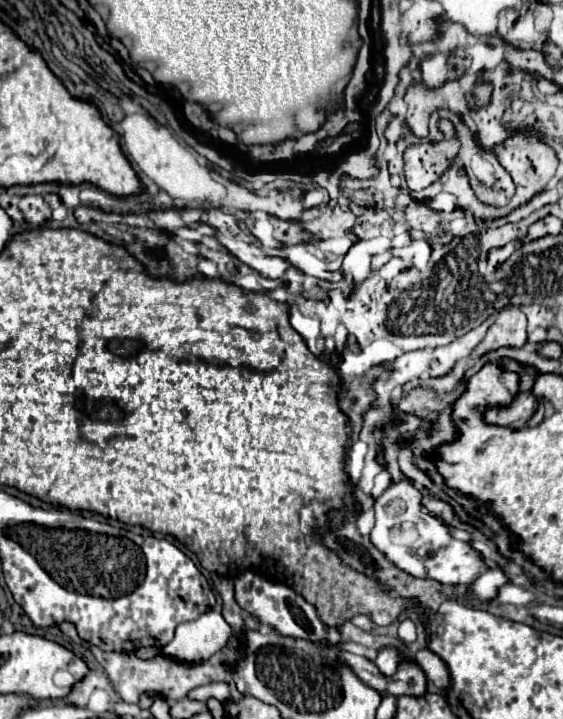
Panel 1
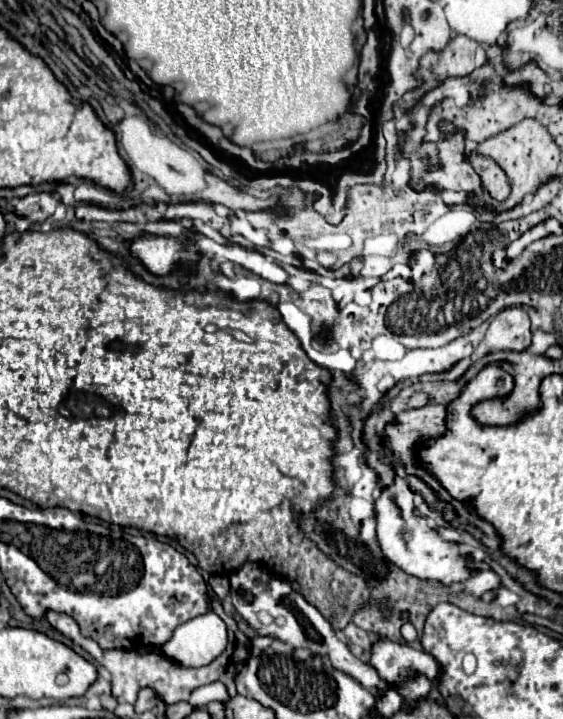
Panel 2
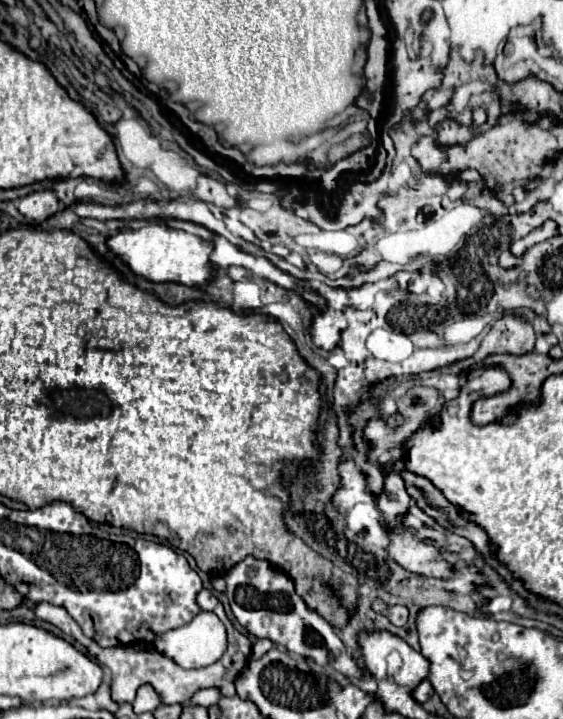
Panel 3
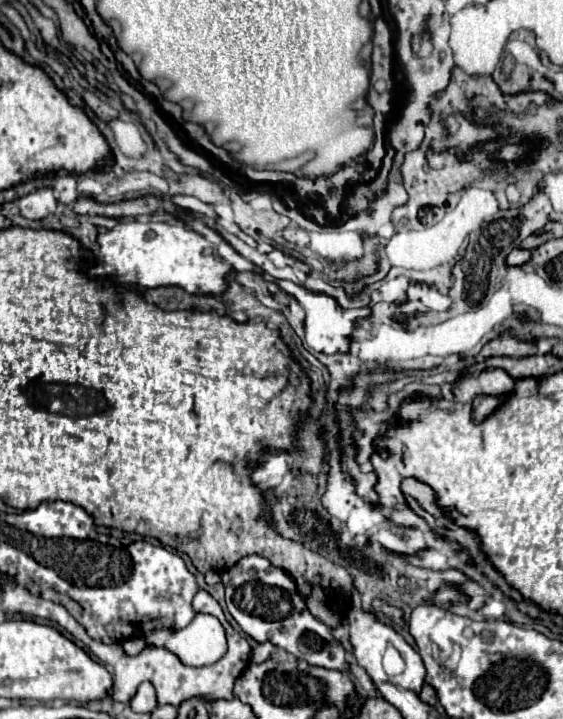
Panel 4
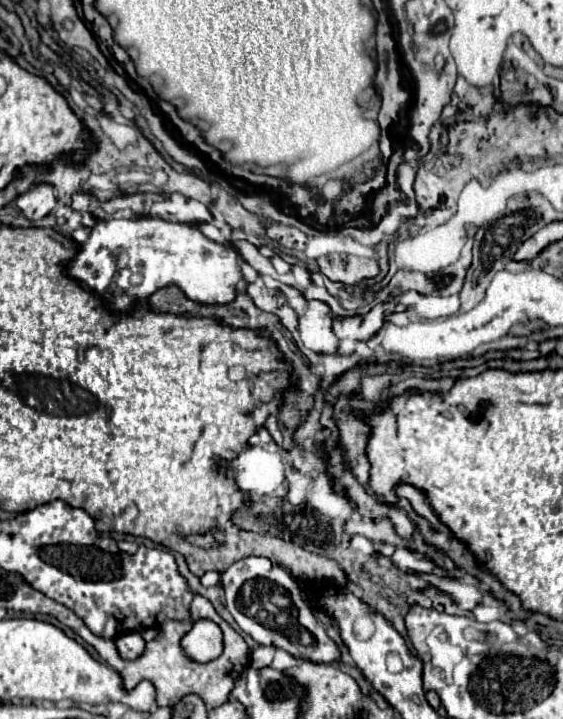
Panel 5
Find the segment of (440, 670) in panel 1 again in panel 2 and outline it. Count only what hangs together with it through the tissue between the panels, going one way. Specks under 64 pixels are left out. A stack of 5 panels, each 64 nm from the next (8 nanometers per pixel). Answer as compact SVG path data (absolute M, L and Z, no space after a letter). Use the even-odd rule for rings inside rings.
M380 638L372 644L370 666L374 666L378 676L392 686L400 686L418 674L432 680L438 676L438 664L432 656L388 638Z

